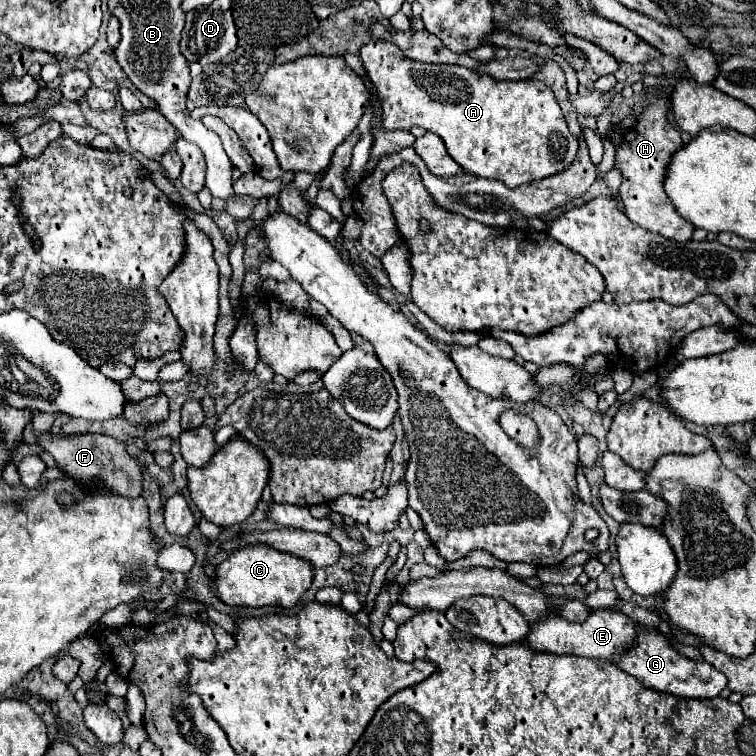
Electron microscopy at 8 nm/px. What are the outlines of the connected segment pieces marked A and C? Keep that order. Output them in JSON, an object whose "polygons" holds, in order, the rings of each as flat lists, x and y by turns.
{"polygons":[[[372,40,364,44,360,50,360,60,368,80,374,84,380,96,380,128,410,132,412,128,422,126,428,132,440,134,448,154,468,174,500,180,508,188,518,188,526,182,562,172,576,160,578,140,568,130,552,88,540,80,494,80,492,76,462,66,416,62,402,56,402,50,388,40]],[[248,544,236,548,228,560,218,566,214,580,214,594,232,606,280,606,294,608,304,592,310,590,314,580,314,566,310,560,290,556,268,544]]]}

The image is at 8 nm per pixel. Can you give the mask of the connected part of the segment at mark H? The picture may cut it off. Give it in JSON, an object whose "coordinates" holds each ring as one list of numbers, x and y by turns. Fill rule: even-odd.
{"coordinates":[[654,98,650,102,650,106,640,114,634,128,622,134,622,142,614,142,616,148,614,168,622,172,620,194,626,206,626,216,640,228,646,228,650,232,660,232,660,236,668,240,688,242,694,226,676,214,674,206,670,204,662,188,668,160,682,146,680,132,668,122,670,108,672,108,670,100,666,98]]}

